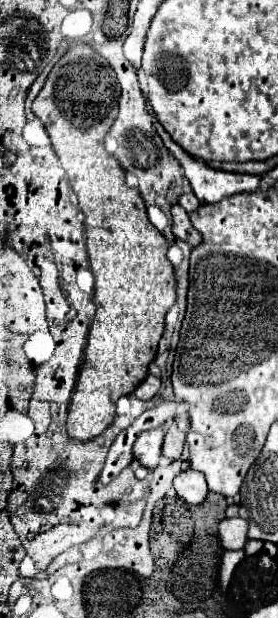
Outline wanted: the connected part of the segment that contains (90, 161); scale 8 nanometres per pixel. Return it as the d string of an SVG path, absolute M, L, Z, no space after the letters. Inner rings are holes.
M87 55L81 59L81 63L83 67L77 69L79 75L75 73L75 65L69 67L69 63L57 63L57 67L51 69L45 87L35 99L33 113L43 121L51 137L53 149L69 177L73 191L79 197L79 207L85 215L87 251L89 251L91 271L95 277L93 303L97 307L97 313L89 331L89 345L85 349L85 361L79 373L79 383L71 397L67 431L69 437L75 441L89 441L101 435L113 423L117 399L133 393L135 387L147 377L147 367L155 359L157 343L163 335L165 315L175 303L175 277L173 277L173 267L165 255L169 249L165 237L149 223L145 203L139 191L125 183L125 171L119 167L113 155L109 155L103 147L103 137L107 135L109 127L117 117L119 93L121 93L117 77L99 75L99 65L107 63L105 59L97 59L95 63L89 65L89 55ZM75 93L85 93L85 101L81 101L81 97L77 97Z

